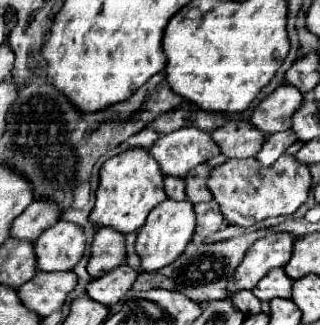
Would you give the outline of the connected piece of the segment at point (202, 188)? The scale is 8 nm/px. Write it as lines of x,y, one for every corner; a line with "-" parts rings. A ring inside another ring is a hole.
202,164
202,166
196,166
194,170
190,170
190,174
184,176
184,182
186,182
186,198
192,204
212,200
208,188
206,188
208,174
210,174
210,166
208,164

